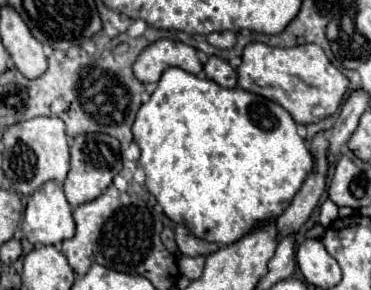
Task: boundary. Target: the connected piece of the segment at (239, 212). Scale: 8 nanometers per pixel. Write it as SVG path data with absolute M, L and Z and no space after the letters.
M178 67L166 69L162 73L160 81L158 81L156 91L150 95L150 101L140 105L140 109L136 113L136 121L132 125L132 134L133 140L142 149L142 157L140 157L138 163L140 163L142 169L146 169L144 171L146 173L146 187L156 197L156 201L162 205L164 213L174 223L184 223L188 227L188 231L192 231L192 235L196 235L198 239L214 241L220 247L238 241L248 231L256 229L258 225L264 225L270 217L278 217L288 207L288 203L292 201L296 191L302 187L308 171L312 171L312 155L306 149L304 139L296 133L294 119L290 117L290 113L282 105L278 105L278 103L274 103L274 101L270 101L270 99L266 99L262 95L254 95L254 93L242 89L242 87L224 89L224 87L220 87L218 83L214 83L210 79L200 79L200 77L196 77L196 75L192 75L192 73L184 71L184 69L178 69Z

